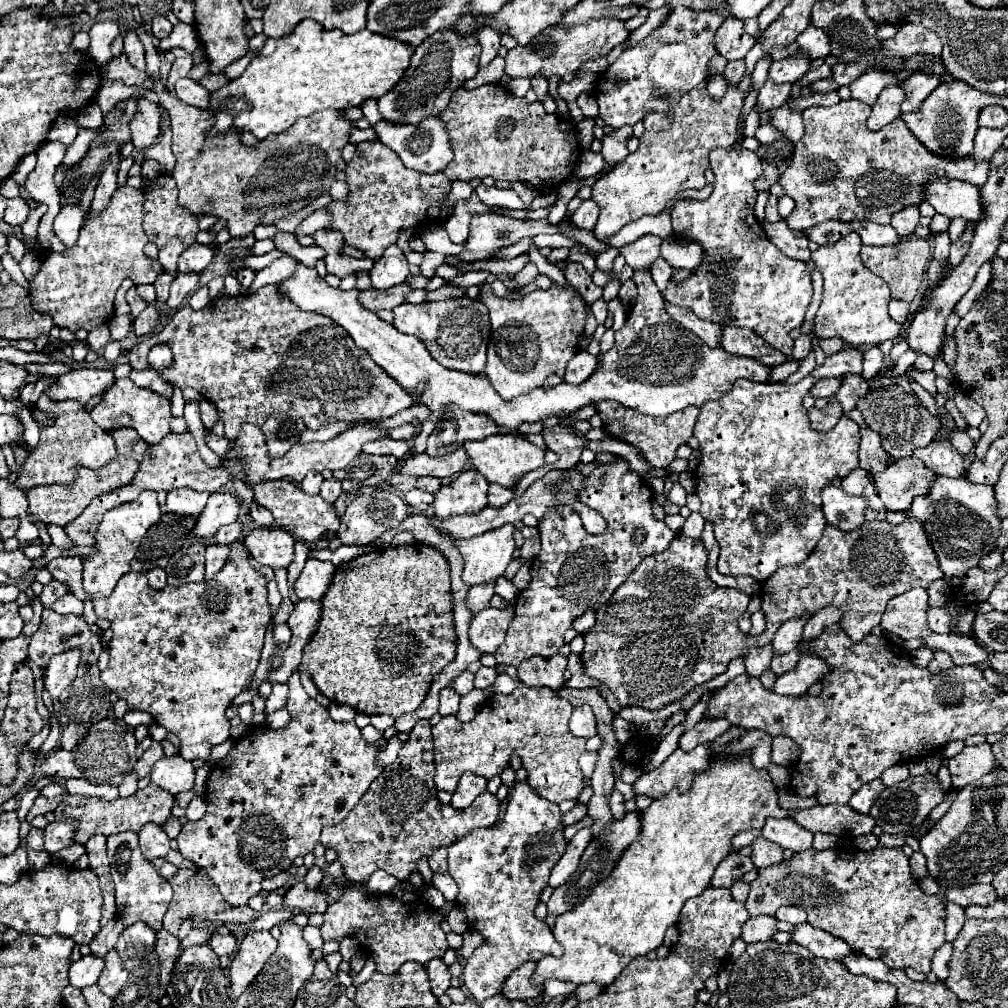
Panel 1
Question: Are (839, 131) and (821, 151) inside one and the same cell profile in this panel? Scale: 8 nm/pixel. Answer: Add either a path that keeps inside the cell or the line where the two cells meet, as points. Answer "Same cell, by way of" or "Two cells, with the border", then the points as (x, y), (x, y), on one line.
Same cell, by way of (833, 144)

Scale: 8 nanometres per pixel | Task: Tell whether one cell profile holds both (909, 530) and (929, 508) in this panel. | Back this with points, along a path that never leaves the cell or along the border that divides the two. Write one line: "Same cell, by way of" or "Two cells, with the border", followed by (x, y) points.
Two cells, with the border (907, 518), (919, 521), (924, 526), (930, 545), (940, 562), (943, 579)

